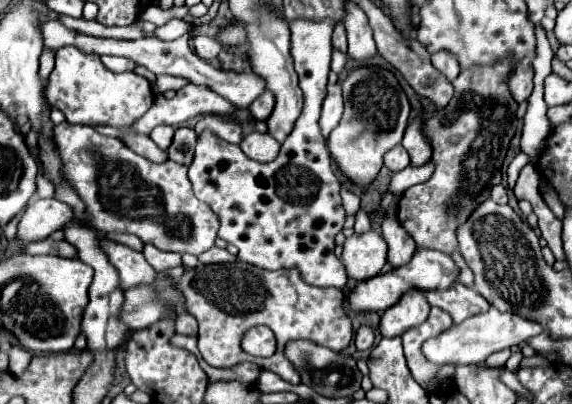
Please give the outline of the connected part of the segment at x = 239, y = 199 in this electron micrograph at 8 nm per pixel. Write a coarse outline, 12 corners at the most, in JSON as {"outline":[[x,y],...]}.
{"outline":[[291,21],[305,107],[269,163],[203,131],[195,197],[239,259],[347,283],[319,115],[333,23]]}

